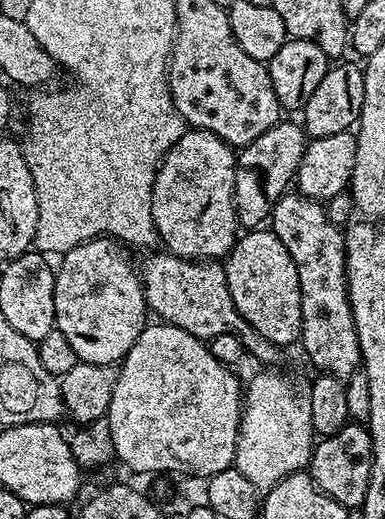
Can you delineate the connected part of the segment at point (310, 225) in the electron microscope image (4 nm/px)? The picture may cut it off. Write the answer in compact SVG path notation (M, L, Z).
M290 191L275 203L271 218L271 232L287 247L287 255L299 271L299 295L301 296L301 335L299 345L305 348L311 364L318 374L326 373L345 381L356 369L361 368L359 335L355 331L355 319L351 315L351 303L347 291L347 267L345 266L345 235L342 226L327 219L327 211L320 201L312 201L301 193Z

